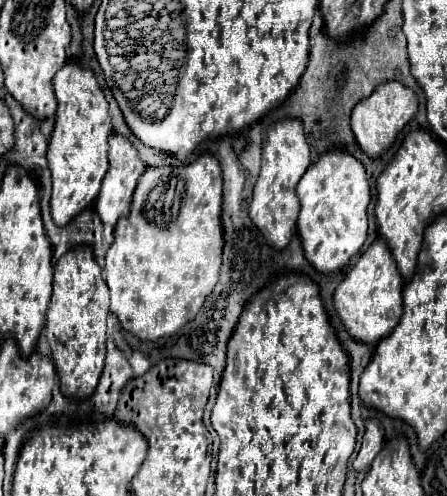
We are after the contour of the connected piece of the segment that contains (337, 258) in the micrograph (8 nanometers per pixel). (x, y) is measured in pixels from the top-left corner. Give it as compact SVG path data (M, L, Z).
M326 152L306 170L296 194L300 202L298 234L306 260L322 274L344 268L362 248L368 234L366 208L370 204L370 186L364 166L348 152Z

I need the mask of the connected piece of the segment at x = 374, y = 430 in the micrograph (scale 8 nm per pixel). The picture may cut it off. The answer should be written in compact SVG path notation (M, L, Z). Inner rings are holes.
M366 420L366 434L362 440L362 448L354 460L354 470L368 470L372 460L376 458L376 454L382 450L384 446L384 430L380 426L378 420Z

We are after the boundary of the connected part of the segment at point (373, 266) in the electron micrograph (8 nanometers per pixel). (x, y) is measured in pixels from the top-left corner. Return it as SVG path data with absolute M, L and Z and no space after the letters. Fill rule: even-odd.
M378 238L376 244L372 244L360 256L360 260L354 264L354 268L346 274L346 278L340 282L340 286L334 292L334 308L344 328L356 342L376 346L400 322L402 284L404 284L402 276L396 268L396 262L390 250L386 248L384 238Z

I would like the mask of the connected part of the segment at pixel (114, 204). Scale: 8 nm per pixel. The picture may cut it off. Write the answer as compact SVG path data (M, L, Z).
M112 134L108 138L108 172L104 176L104 182L102 182L102 190L98 194L98 200L96 200L96 214L100 216L102 224L106 226L116 226L116 222L126 216L130 212L130 206L132 206L132 194L134 194L134 188L138 184L138 178L142 176L142 172L146 170L144 162L138 158L138 152L134 148L134 144L120 136L120 134Z

